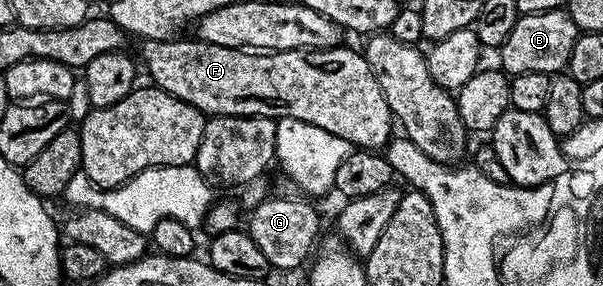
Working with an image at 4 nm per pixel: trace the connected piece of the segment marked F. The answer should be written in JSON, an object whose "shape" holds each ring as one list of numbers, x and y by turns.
{"shape":[[197,38,164,41,141,41,140,54,155,85,177,99,192,104,209,117,238,115,245,118,291,118,316,124,332,136,340,136,350,142,351,147,374,152,391,141,390,129,396,126,396,119,388,108,388,102,380,90,365,55,345,46,331,47,329,50,281,50,255,52,247,49,224,48,222,45,208,45]]}

